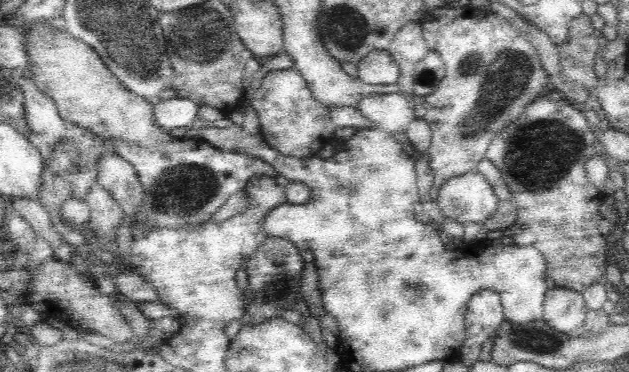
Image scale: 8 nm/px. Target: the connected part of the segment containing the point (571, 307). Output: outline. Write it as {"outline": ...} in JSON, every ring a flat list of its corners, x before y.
{"outline":[[553,288,549,290,543,306,543,320,563,332,563,334,579,334,579,328,583,328,589,306,583,300,583,294,573,292,573,290,559,290]]}

